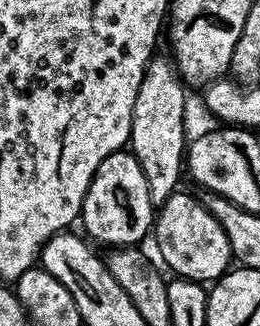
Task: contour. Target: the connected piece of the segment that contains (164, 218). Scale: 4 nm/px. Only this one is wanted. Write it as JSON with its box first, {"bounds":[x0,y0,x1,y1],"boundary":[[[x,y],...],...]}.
{"bounds":[152,191,232,283],"boundary":[[[176,191],[157,210],[152,226],[152,241],[158,244],[161,264],[179,278],[199,283],[213,283],[231,268],[232,254],[228,235],[220,227],[201,200],[189,197],[183,191]]]}

